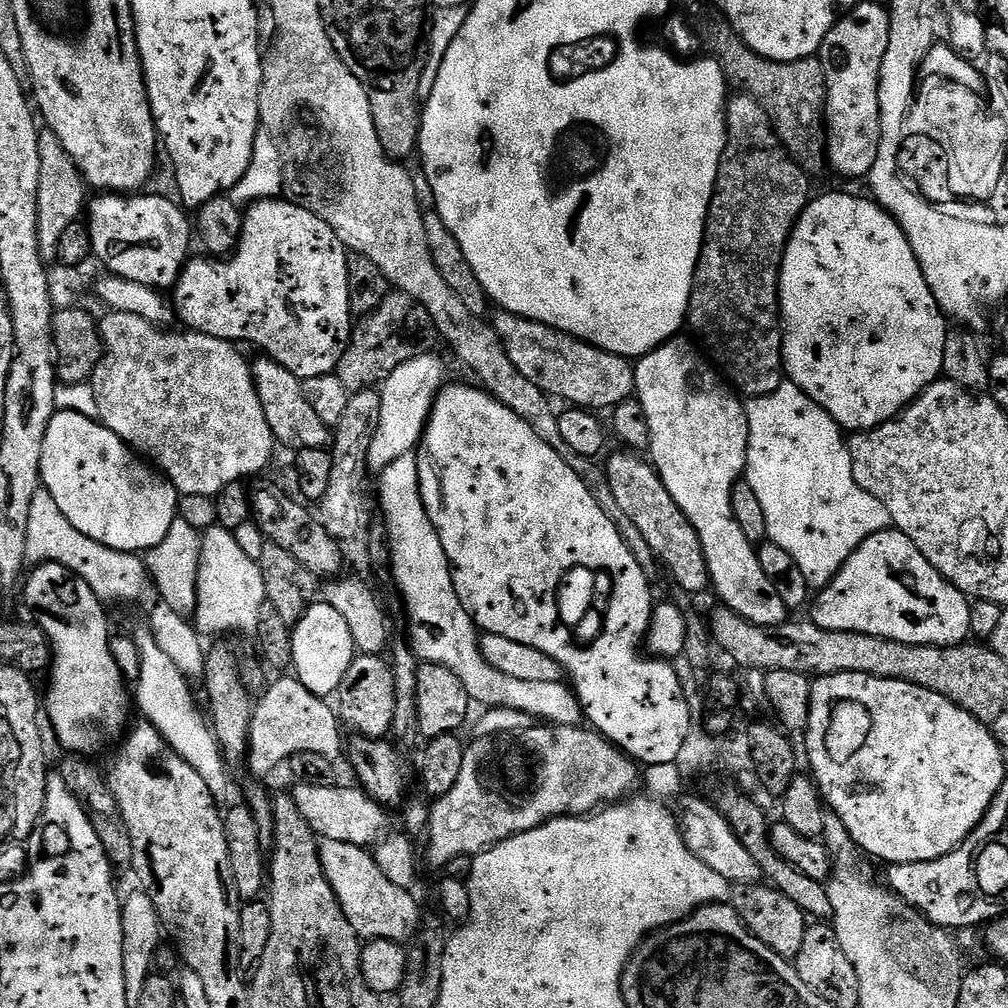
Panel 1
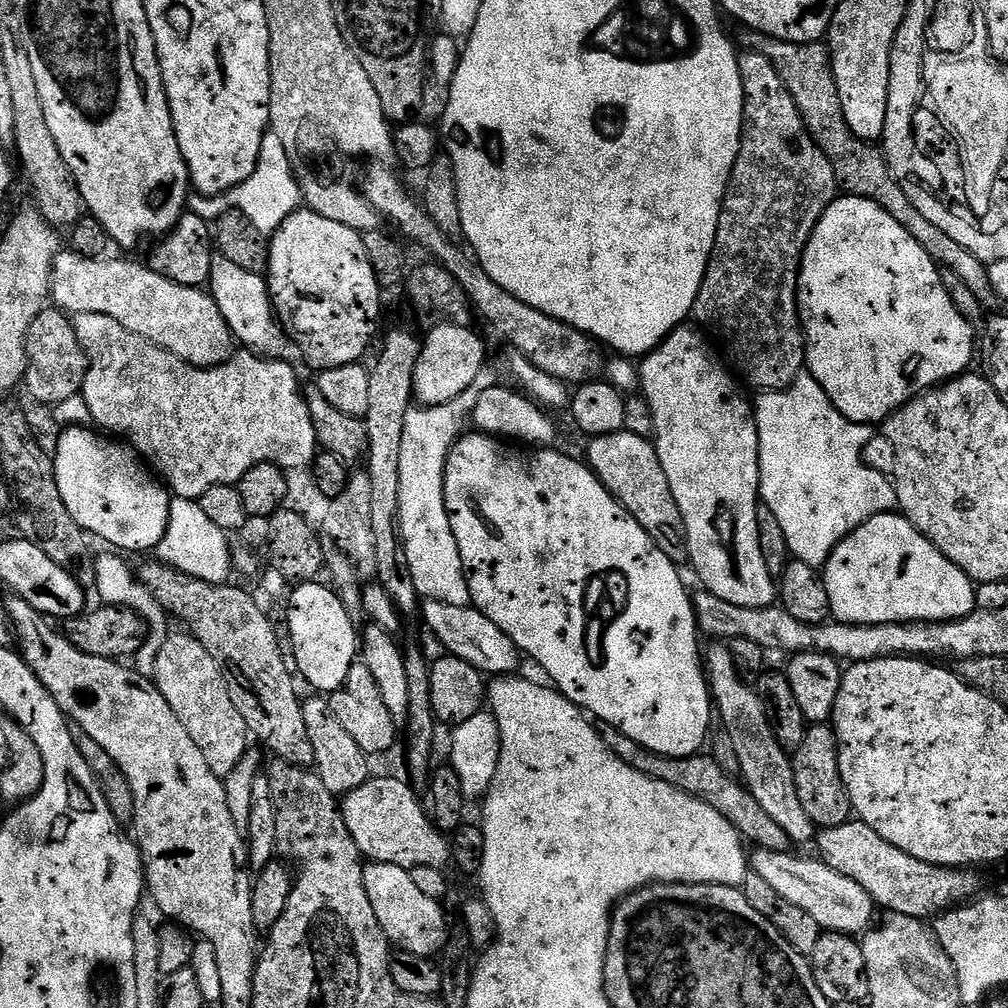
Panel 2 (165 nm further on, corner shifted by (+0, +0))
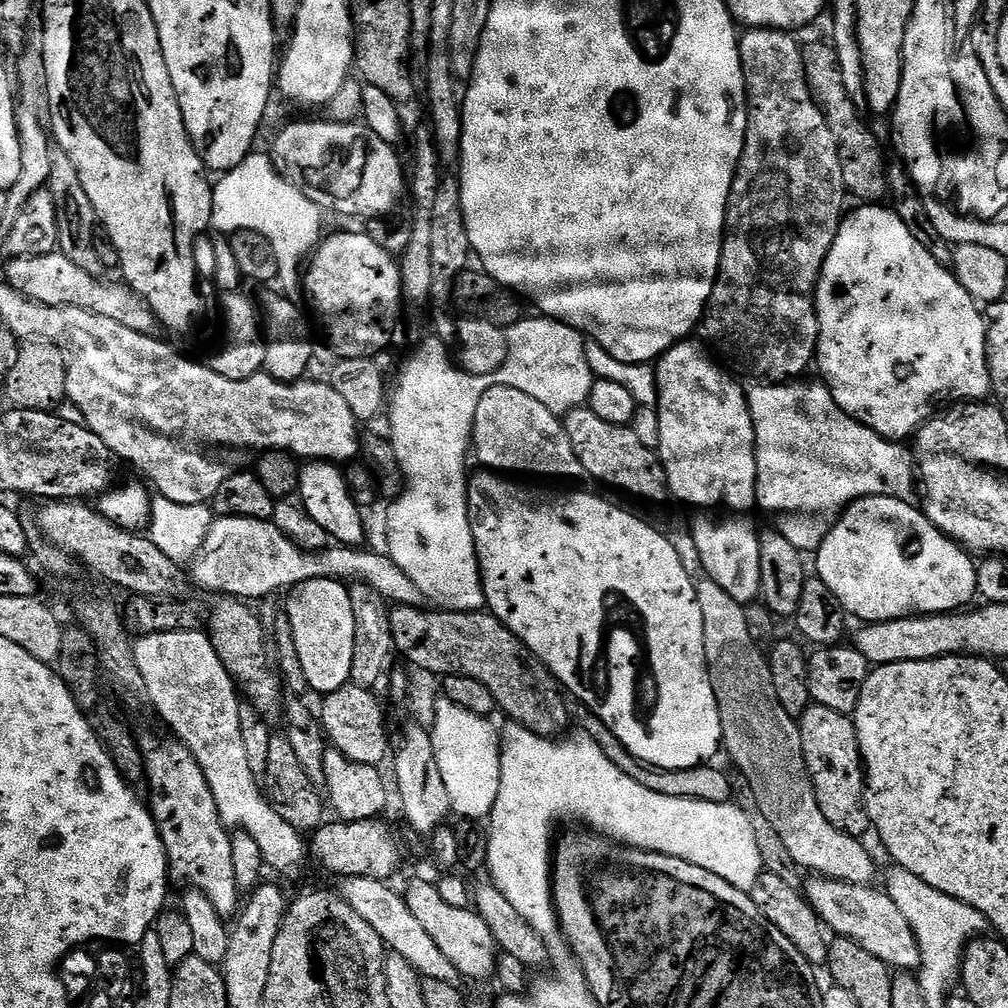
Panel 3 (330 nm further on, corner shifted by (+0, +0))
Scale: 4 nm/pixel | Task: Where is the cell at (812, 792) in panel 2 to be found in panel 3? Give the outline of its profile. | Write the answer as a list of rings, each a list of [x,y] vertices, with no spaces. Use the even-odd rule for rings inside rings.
[[[809,703],[807,710],[798,717],[802,734],[802,750],[808,773],[816,791],[816,801],[826,814],[826,822],[847,836],[864,838],[870,832],[868,807],[864,805],[866,773],[864,759],[860,757],[856,721],[847,712],[830,710],[830,706]]]

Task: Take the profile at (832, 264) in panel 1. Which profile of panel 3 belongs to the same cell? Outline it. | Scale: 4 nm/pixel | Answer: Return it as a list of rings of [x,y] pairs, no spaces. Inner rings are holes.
[[[868,202],[863,206],[856,207],[860,208],[854,209],[853,212],[851,209],[851,211],[845,215],[844,219],[840,221],[840,229],[834,238],[834,246],[830,246],[830,254],[826,258],[826,262],[820,271],[820,280],[816,283],[816,313],[818,314],[818,322],[820,323],[820,337],[816,343],[816,359],[814,364],[817,369],[820,367],[820,372],[824,375],[821,376],[823,383],[828,385],[828,389],[834,398],[834,402],[838,402],[838,406],[842,406],[842,410],[846,414],[850,414],[858,422],[862,422],[865,426],[867,426],[867,428],[877,432],[882,438],[886,438],[887,440],[895,440],[897,442],[904,442],[907,441],[907,436],[908,439],[915,437],[916,431],[920,429],[921,424],[925,423],[925,421],[929,418],[937,415],[936,407],[938,407],[939,404],[952,404],[955,400],[976,400],[972,402],[980,402],[983,401],[980,399],[982,399],[984,395],[989,395],[989,393],[992,392],[992,379],[990,378],[990,370],[988,369],[988,355],[986,354],[988,325],[986,323],[986,316],[982,311],[981,305],[960,285],[958,278],[956,277],[956,273],[953,272],[951,268],[943,268],[934,260],[933,255],[931,255],[929,251],[927,251],[925,247],[914,238],[914,235],[910,234],[909,227],[906,226],[906,223],[902,222],[902,218],[900,218],[891,207],[887,206],[887,208],[880,208],[884,206],[881,206],[876,202]]]

